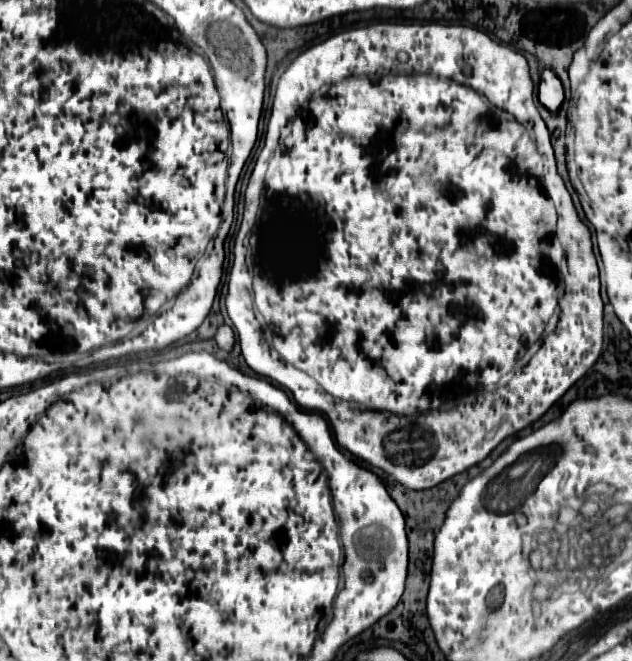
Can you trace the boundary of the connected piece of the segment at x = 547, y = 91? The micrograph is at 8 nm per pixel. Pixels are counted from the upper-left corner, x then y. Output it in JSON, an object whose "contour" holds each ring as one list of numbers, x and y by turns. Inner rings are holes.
{"contour":[[542,71,538,99,550,113,560,111,560,107,564,103,564,89,562,89,560,79,556,79,556,75,552,75,552,71]]}

